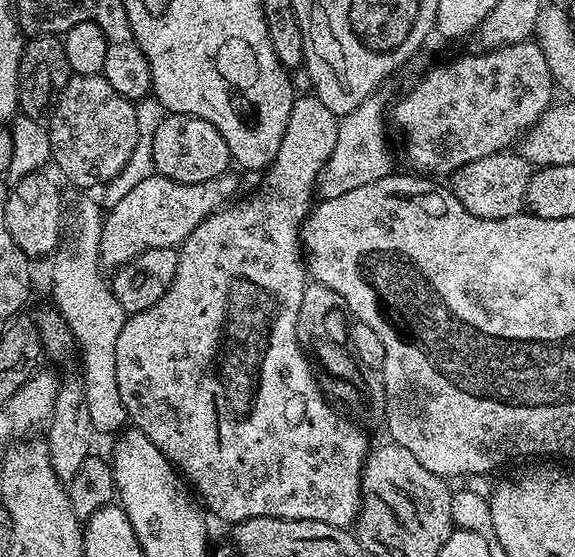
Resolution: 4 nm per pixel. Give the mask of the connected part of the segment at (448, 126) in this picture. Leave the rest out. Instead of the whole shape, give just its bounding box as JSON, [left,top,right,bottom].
[392,41,556,177]

